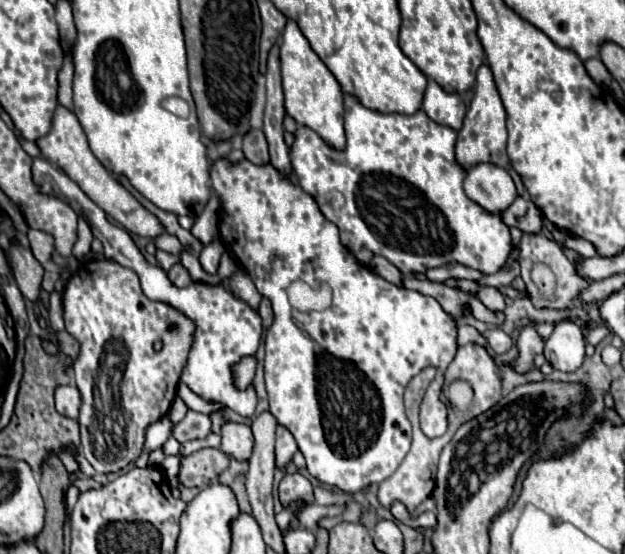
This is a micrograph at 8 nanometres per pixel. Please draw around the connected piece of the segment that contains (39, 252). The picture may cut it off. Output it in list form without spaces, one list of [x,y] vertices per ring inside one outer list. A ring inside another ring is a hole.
[[[29,228],[27,238],[29,238],[29,246],[31,246],[33,256],[41,264],[45,264],[51,258],[51,252],[53,252],[53,238],[49,234],[45,234],[41,230],[33,230],[33,228]]]

